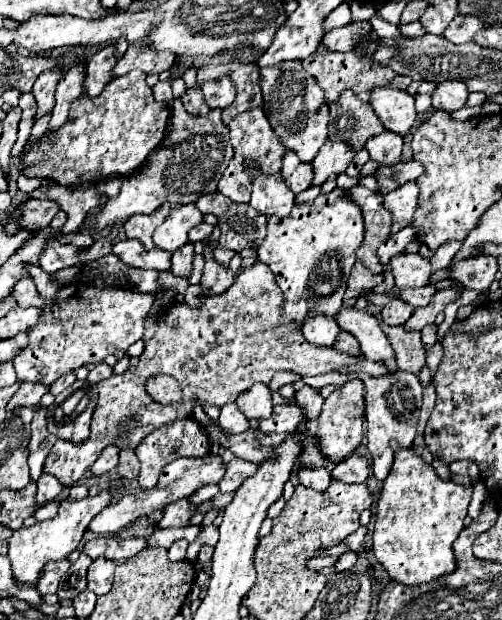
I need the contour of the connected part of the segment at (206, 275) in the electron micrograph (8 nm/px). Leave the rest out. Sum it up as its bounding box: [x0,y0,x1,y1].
[201,246,257,296]

